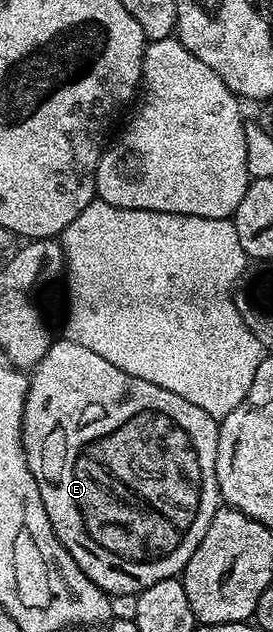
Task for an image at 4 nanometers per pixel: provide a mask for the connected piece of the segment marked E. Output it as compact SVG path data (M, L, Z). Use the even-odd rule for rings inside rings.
M60 337L46 349L46 357L42 357L42 361L31 368L20 436L24 442L30 473L34 473L34 481L38 481L38 493L42 493L42 505L46 505L46 517L50 517L50 525L58 541L62 541L70 557L78 561L78 569L82 569L82 573L86 573L86 577L90 577L90 581L94 581L98 589L102 589L110 597L135 597L158 581L177 578L183 572L186 561L194 557L194 549L202 545L202 537L206 537L206 529L210 529L210 521L221 502L220 490L216 484L219 432L219 422L210 417L206 409L198 409L198 405L190 405L190 401L178 397L178 393L170 393L170 389L150 385L150 381L142 381L142 377L130 377L130 373L122 373L118 365L110 365L110 361L98 357L98 353L90 353L90 349L83 345Z

